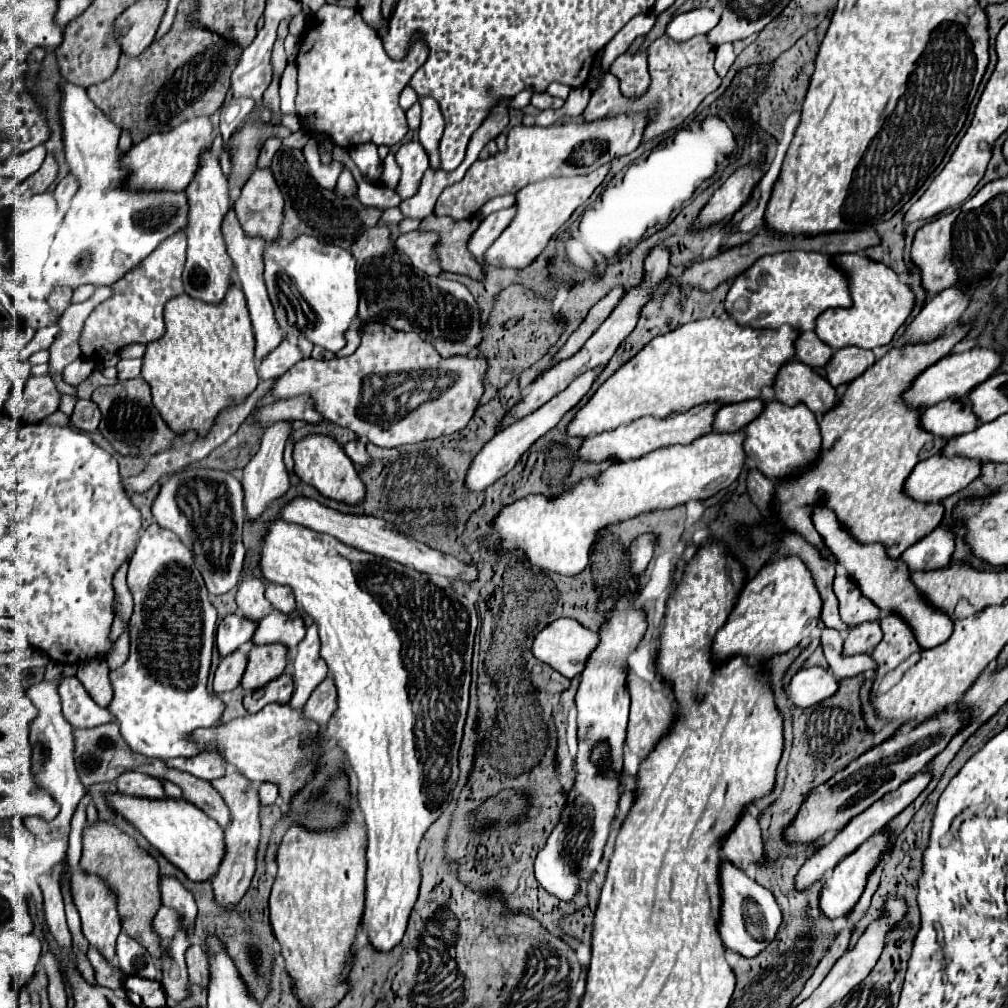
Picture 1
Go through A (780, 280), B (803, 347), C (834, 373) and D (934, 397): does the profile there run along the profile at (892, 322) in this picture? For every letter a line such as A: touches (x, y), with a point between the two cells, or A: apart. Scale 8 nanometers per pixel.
A: touches (849, 293)
B: touches (823, 340)
C: touches (853, 346)
D: apart

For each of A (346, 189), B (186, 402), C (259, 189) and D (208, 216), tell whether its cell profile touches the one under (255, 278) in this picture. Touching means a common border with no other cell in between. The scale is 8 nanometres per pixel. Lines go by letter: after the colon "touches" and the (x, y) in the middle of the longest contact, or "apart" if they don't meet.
A: apart
B: touches (250, 320)
C: touches (243, 230)
D: touches (226, 245)

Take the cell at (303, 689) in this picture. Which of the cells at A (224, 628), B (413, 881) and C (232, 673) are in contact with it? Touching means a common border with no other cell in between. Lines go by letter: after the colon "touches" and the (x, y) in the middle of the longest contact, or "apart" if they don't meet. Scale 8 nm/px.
A: apart
B: touches (319, 647)
C: apart

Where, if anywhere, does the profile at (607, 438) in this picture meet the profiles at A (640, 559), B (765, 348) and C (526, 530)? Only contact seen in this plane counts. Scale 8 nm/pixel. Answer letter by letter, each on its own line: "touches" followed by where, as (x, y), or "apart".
A: apart
B: touches (653, 417)
C: touches (667, 446)

